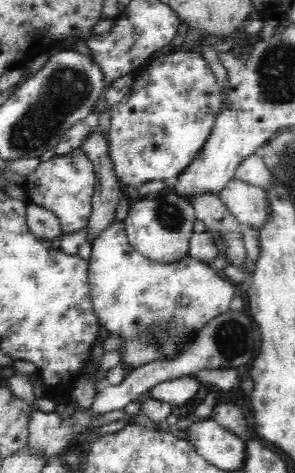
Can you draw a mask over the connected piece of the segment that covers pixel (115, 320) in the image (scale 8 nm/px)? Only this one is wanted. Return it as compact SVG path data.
M114 221L96 237L92 244L92 258L88 263L92 308L98 317L98 323L102 325L104 335L118 336L122 341L121 347L116 351L120 354L118 366L124 370L124 377L138 367L165 357L162 344L151 342L154 336L168 335L170 340L190 336L216 316L228 311L230 300L234 296L232 280L197 258L188 255L184 260L168 264L150 261L129 244L125 225L119 221Z

